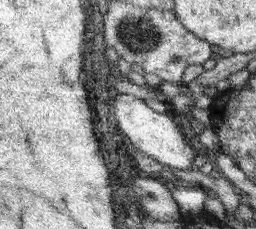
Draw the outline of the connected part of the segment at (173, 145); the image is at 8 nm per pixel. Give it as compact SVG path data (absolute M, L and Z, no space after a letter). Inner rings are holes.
M120 94L116 101L112 101L112 121L119 126L119 132L124 134L134 147L148 158L160 164L176 169L190 169L196 157L196 149L186 141L180 127L170 113L158 113L150 109L143 99L134 95Z

